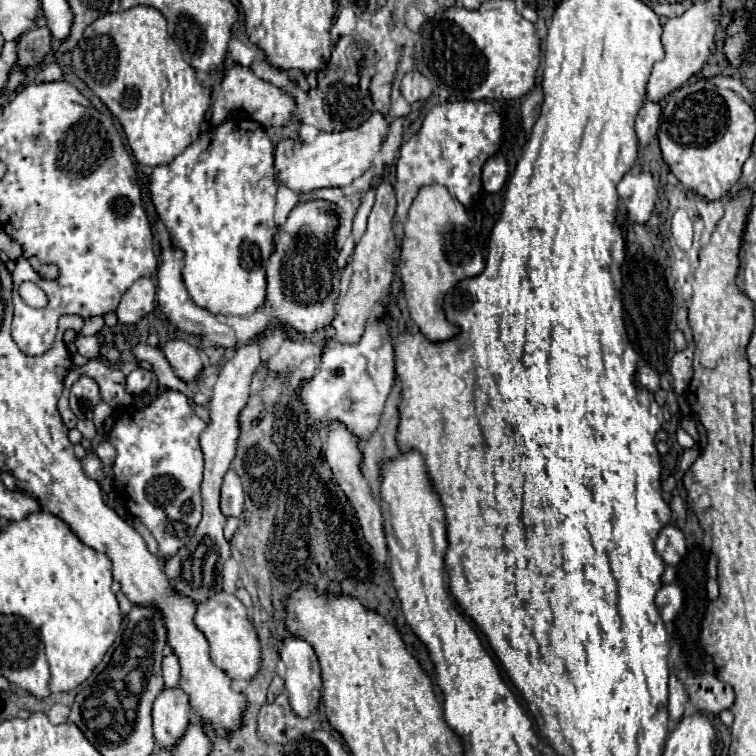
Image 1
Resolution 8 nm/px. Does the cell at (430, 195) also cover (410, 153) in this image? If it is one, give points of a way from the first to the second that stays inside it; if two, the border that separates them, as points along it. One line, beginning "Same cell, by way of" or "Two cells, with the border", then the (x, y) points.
Two cells, with the border (408, 212), (417, 192), (429, 184), (442, 184), (447, 190), (450, 190), (450, 195), (458, 200)

